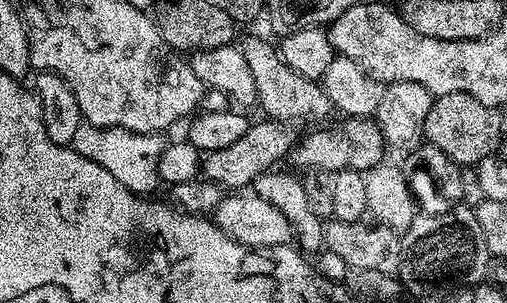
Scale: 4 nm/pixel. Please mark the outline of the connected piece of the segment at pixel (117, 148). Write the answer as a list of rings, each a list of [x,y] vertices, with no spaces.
[[[81,123],[71,147],[107,171],[125,188],[136,195],[149,195],[159,185],[158,165],[166,145],[162,134],[133,133],[125,128],[101,128]]]

